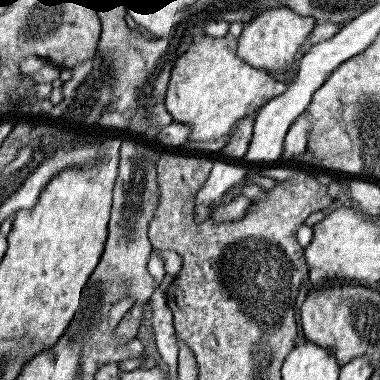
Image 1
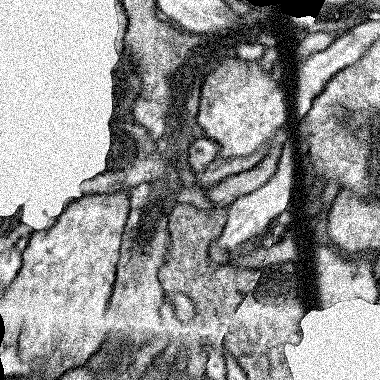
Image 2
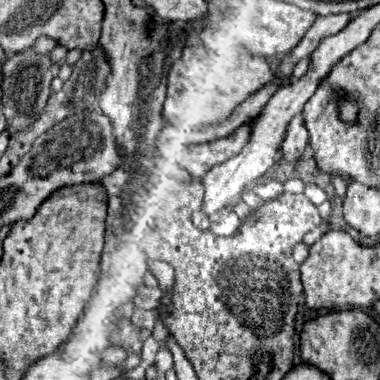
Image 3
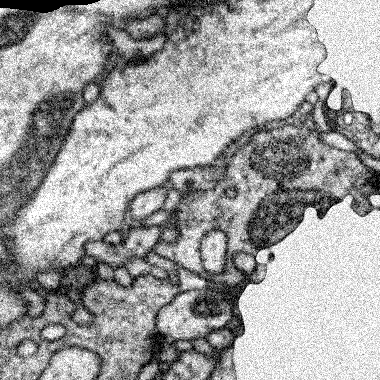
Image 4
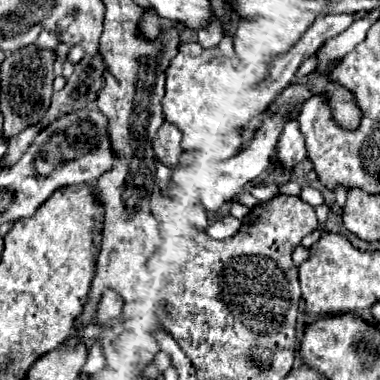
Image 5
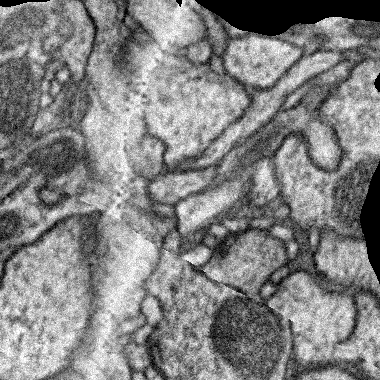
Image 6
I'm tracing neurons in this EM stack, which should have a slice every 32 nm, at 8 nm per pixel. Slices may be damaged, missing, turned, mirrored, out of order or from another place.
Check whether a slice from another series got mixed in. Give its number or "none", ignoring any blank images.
4

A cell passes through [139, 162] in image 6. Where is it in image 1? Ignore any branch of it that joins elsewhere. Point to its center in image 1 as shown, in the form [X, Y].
[175, 134]

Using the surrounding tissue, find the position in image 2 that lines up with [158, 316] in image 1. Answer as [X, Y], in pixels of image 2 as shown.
[193, 360]

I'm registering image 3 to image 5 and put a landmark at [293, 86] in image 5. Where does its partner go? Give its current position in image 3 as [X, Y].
[294, 85]

